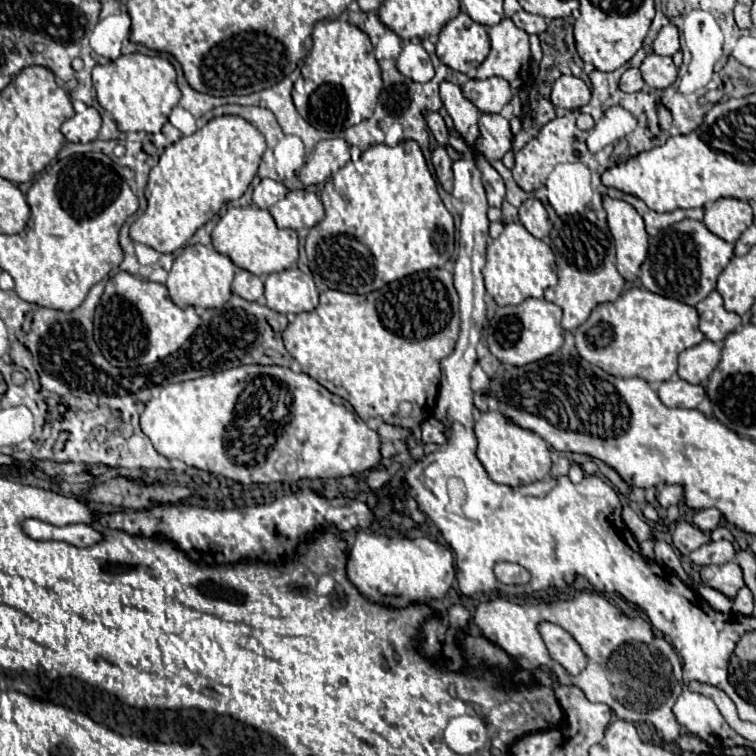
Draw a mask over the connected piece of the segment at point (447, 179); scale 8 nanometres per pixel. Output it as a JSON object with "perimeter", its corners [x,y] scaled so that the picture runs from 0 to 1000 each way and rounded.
{"perimeter":[[[585,193],[574,196],[571,217],[574,217],[574,228],[579,233],[579,241],[587,246],[590,254],[598,254],[598,212],[595,212],[590,196],[585,196]]]}

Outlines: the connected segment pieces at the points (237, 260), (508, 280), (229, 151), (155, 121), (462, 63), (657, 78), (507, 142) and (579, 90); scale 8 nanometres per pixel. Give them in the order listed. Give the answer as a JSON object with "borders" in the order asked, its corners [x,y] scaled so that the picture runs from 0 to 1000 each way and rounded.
{"borders":[[[[328,272],[328,275],[302,275],[280,307],[280,325],[299,336],[312,352],[339,362],[354,365],[386,354],[394,344],[394,310],[384,302],[368,302],[354,278]]],[[[675,294],[667,299],[656,317],[646,323],[643,333],[643,352],[638,357],[643,386],[653,394],[659,405],[688,402],[693,394],[717,394],[722,381],[735,378],[738,365],[733,360],[733,333],[725,323],[706,315],[688,294]]],[[[286,153],[254,180],[241,180],[214,201],[212,214],[198,225],[196,275],[172,299],[172,315],[214,336],[233,333],[265,299],[325,254],[349,198],[347,175],[317,153]]],[[[161,71],[138,87],[124,87],[122,108],[132,140],[148,151],[161,175],[212,175],[212,169],[222,161],[228,140],[238,132],[233,93],[220,77],[212,74]]],[[[608,16],[585,37],[577,69],[590,87],[616,98],[640,82],[648,69],[648,50],[638,32]]],[[[870,71],[854,74],[854,79],[847,87],[847,95],[849,95],[852,108],[860,116],[870,116],[870,119],[892,111],[892,106],[897,101],[897,93],[894,93],[889,77],[886,74],[878,77],[878,74],[870,74]]],[[[638,151],[630,196],[646,212],[664,212],[664,206],[677,196],[677,175],[672,159],[661,151]]],[[[741,101],[730,114],[730,138],[749,143],[749,146],[765,146],[780,135],[780,116],[772,106],[762,101]]]]}

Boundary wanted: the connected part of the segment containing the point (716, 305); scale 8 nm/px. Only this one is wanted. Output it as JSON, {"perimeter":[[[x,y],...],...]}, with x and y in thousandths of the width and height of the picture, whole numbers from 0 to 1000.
{"perimeter":[[[942,384],[937,389],[937,394],[931,394],[929,399],[921,402],[923,418],[926,418],[926,437],[929,442],[947,452],[950,458],[955,455],[955,450],[971,439],[979,431],[979,418],[971,413],[963,413],[955,402],[955,392],[950,389],[950,384]]]}

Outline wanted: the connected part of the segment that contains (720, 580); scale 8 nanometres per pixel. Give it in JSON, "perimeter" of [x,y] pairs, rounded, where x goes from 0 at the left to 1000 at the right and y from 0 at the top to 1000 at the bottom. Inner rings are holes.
{"perimeter":[[[960,743],[952,749],[931,749],[926,751],[926,765],[934,775],[955,783],[963,794],[971,794],[976,780],[984,775],[981,754],[974,743]]]}

